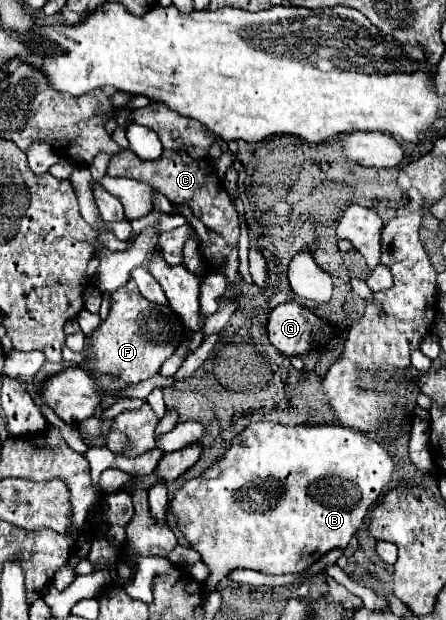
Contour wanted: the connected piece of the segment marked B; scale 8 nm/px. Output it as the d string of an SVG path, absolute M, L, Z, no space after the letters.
M252 423L232 441L230 449L226 451L226 455L218 463L214 463L210 469L206 469L200 475L200 479L188 481L176 493L172 507L178 515L180 531L186 535L190 545L202 555L202 561L210 569L208 587L214 589L218 585L218 581L228 577L234 569L254 569L254 571L268 573L268 575L300 573L306 567L310 567L312 563L316 563L324 553L328 553L336 547L344 549L350 543L350 539L354 537L354 533L358 531L358 527L362 525L368 509L378 501L378 497L384 493L384 489L392 481L396 467L398 467L396 457L390 451L386 451L380 443L368 439L360 431L354 431L354 429L348 429L348 427L342 427L342 425L294 425L294 427L286 427L286 425L280 425L280 423Z

